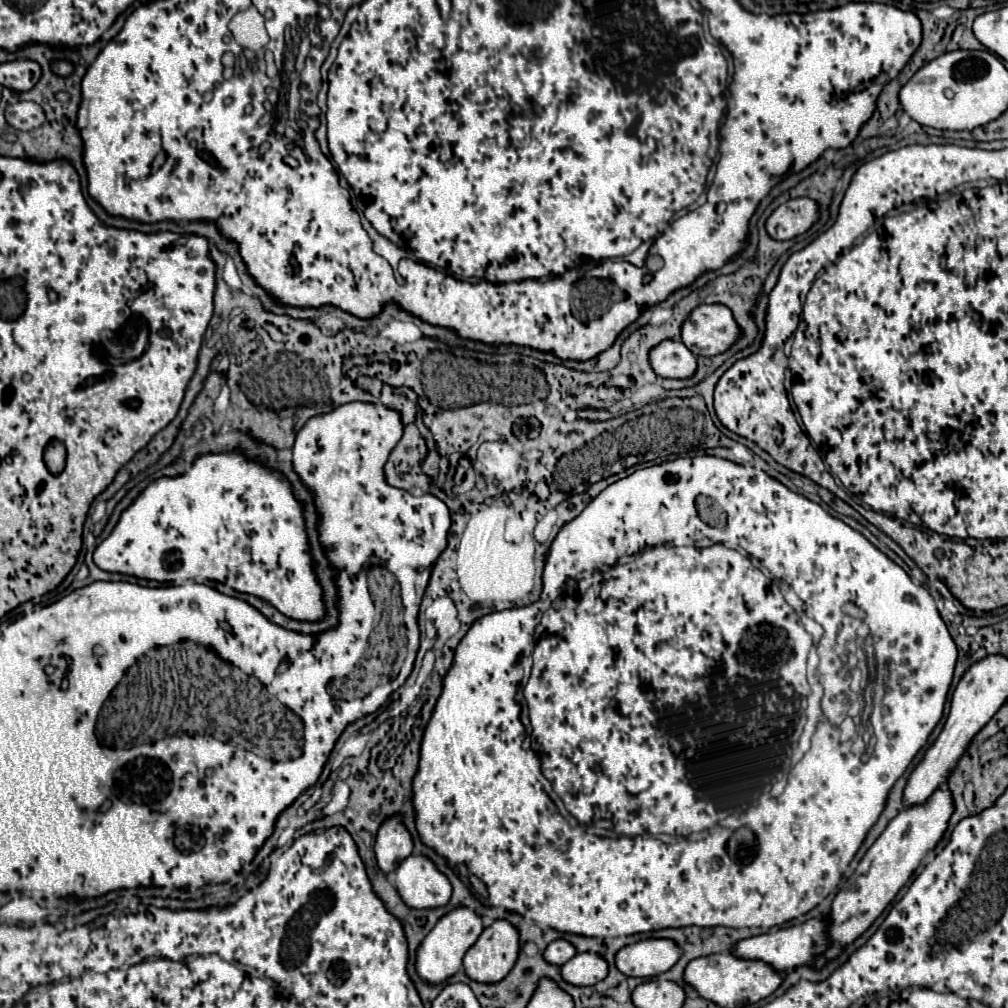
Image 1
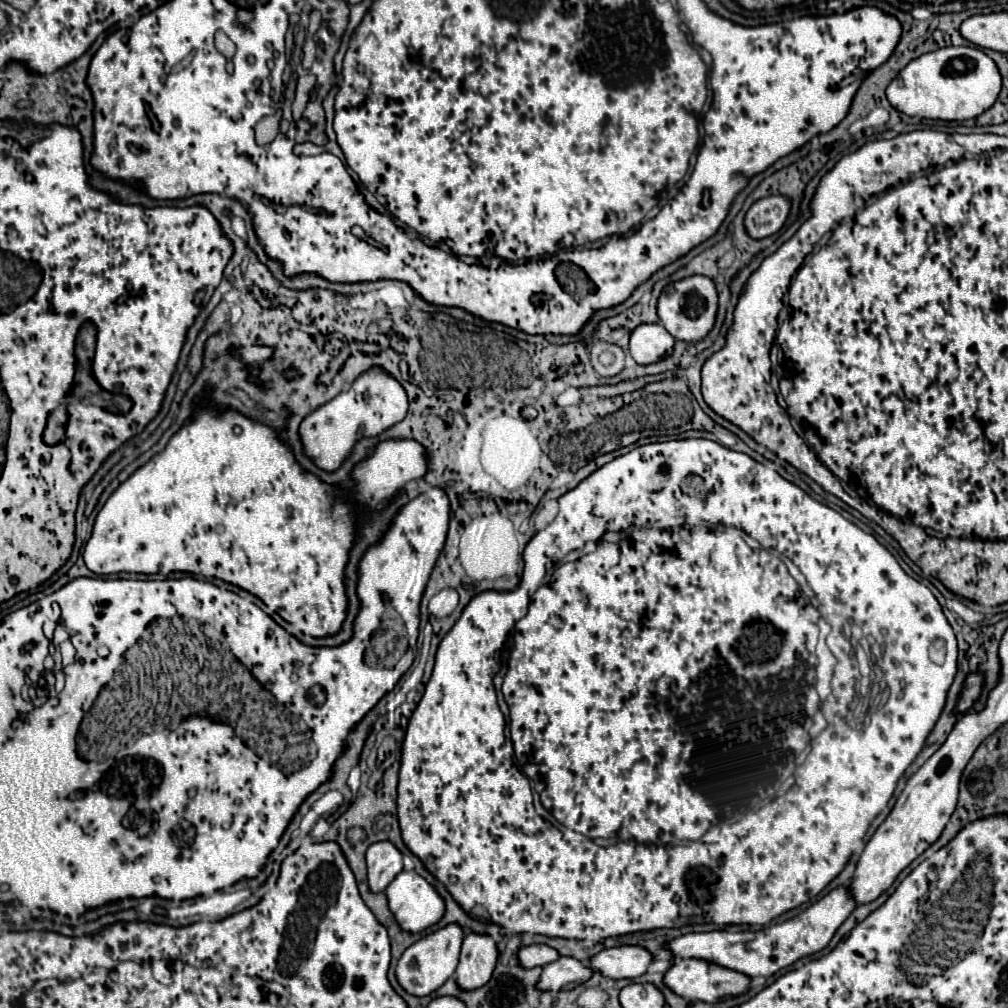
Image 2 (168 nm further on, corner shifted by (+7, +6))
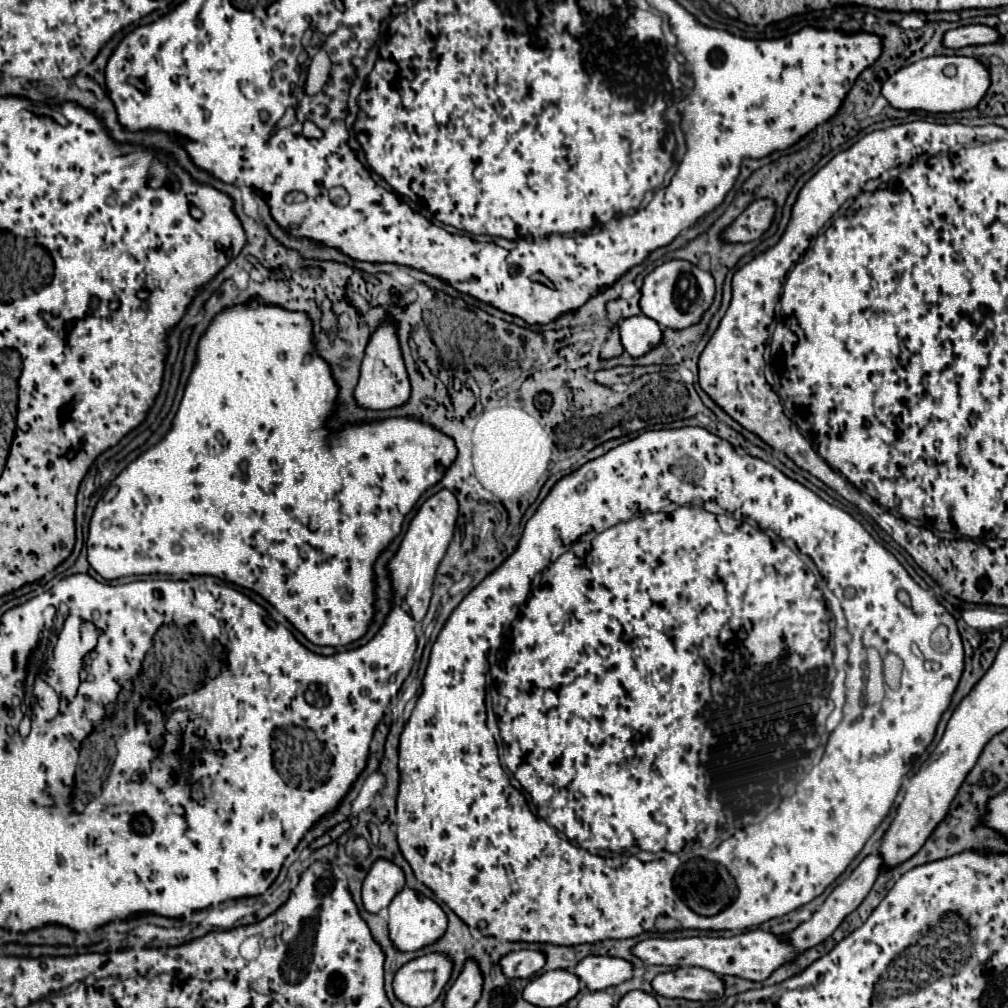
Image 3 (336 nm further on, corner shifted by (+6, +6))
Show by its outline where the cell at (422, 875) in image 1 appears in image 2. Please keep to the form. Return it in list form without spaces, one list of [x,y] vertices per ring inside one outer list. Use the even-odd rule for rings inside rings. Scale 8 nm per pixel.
[[[401,872],[401,876],[389,884],[385,896],[397,924],[409,934],[419,934],[435,926],[445,912],[437,890],[415,872]]]

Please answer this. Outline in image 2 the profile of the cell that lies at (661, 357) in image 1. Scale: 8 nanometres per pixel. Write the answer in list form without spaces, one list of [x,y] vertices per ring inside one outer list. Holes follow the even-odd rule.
[[[639,324],[631,332],[629,354],[637,364],[653,364],[673,352],[675,338],[661,324]]]

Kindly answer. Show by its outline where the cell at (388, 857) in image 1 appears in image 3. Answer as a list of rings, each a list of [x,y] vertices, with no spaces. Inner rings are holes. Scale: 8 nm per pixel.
[[[376,860],[362,886],[362,902],[368,912],[380,912],[404,888],[404,872],[390,860]]]

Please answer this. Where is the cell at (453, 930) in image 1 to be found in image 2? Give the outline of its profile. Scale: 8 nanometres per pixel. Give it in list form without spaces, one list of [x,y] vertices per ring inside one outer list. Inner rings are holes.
[[[449,924],[425,938],[421,938],[419,942],[415,942],[413,946],[409,946],[403,956],[397,962],[397,982],[401,984],[401,988],[411,994],[411,996],[429,996],[431,992],[435,992],[439,986],[445,984],[447,978],[451,978],[455,974],[457,962],[459,962],[459,950],[461,950],[461,942],[463,942],[463,930],[457,924]]]

